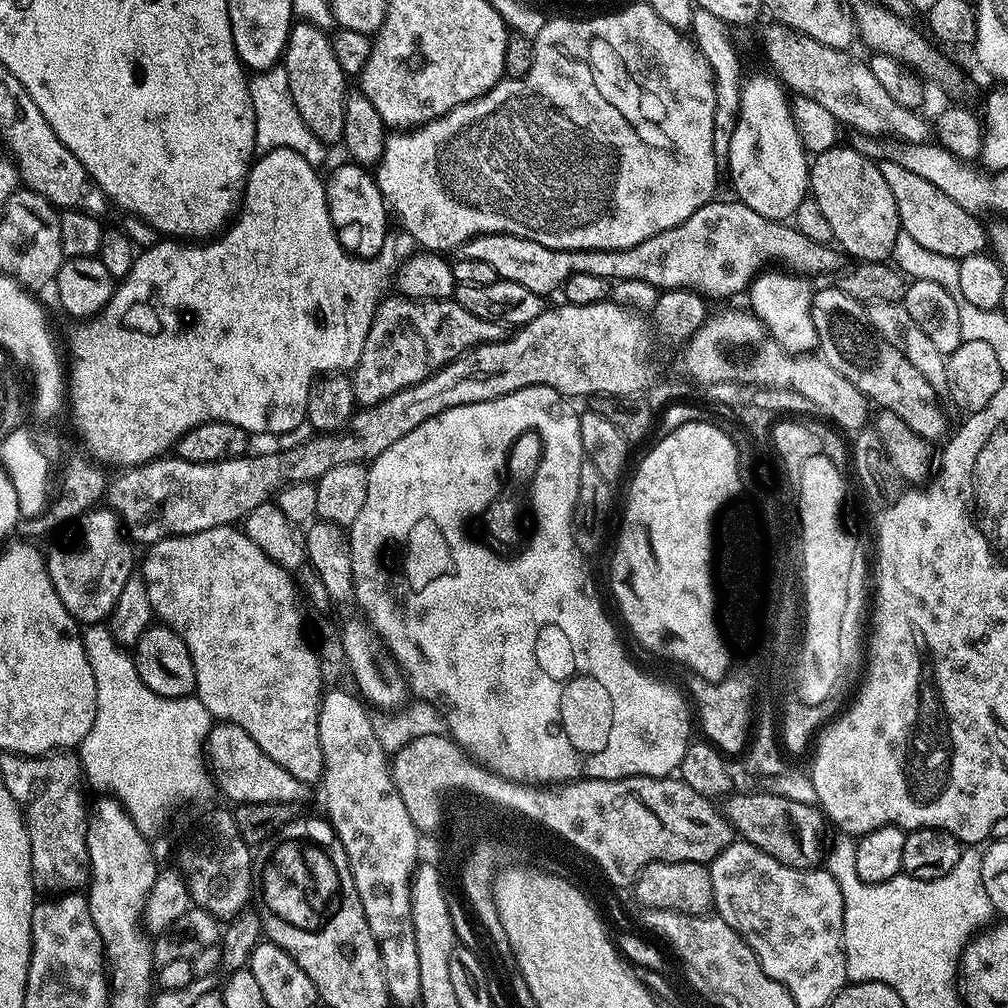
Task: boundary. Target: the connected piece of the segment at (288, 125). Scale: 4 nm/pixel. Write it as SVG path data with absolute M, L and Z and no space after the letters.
M283 67L257 71L249 79L248 89L250 102L254 106L257 149L265 153L275 148L289 148L294 150L294 154L302 154L312 168L323 169L328 160L329 145L314 138L314 134L310 134L310 126L302 122L302 114L298 114L298 106L294 106L294 94L290 94L290 78L286 78Z

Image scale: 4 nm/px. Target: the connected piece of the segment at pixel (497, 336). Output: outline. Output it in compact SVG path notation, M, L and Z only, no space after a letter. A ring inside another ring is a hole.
M385 299L376 305L370 332L366 334L366 344L362 346L355 368L351 369L350 379L357 405L382 402L398 390L422 382L430 373L438 371L451 360L457 360L469 348L505 339L503 323L478 318L478 314L470 314L470 310L456 303L455 299L395 299Z

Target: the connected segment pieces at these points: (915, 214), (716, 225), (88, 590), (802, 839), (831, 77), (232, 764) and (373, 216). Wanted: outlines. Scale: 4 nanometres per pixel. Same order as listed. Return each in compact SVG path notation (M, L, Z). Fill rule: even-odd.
M879 161L882 178L886 178L886 186L890 186L890 194L894 194L894 202L898 206L898 218L903 232L910 234L914 242L926 246L926 250L934 250L934 254L946 254L963 258L980 254L986 248L986 230L979 224L977 217L958 206L954 198L950 198L938 186L926 182L926 178L918 178L910 170L898 166L898 162Z
M714 198L706 206L694 210L694 214L686 218L686 222L670 230L662 230L662 234L654 234L654 238L646 238L646 242L638 242L638 246L630 246L626 250L558 250L542 246L542 242L534 242L530 238L499 232L475 236L473 240L468 240L462 245L462 256L486 262L486 266L490 266L499 279L518 282L518 286L526 286L526 290L534 290L534 294L543 297L547 297L548 292L554 291L555 288L556 291L563 289L564 283L574 274L598 274L598 278L609 282L638 278L638 282L650 282L658 290L687 290L711 298L736 296L740 291L741 295L769 266L779 266L789 273L805 278L841 271L841 253L832 244L810 242L810 238L806 238L806 234L799 232L791 223L762 218L762 214L754 214L754 210L741 204L739 199L720 199Z
M96 506L85 512L79 517L76 526L76 537L73 538L72 544L66 545L61 552L47 553L46 563L54 590L58 598L62 598L62 606L66 606L66 610L76 621L87 626L107 621L111 617L114 606L118 602L118 594L122 594L122 586L126 586L126 582L134 575L133 545L122 527L120 517L107 506Z
M771 790L752 792L749 796L732 794L727 797L726 803L728 805L723 805L722 811L743 843L752 844L758 850L770 854L770 858L791 868L815 869L819 865L816 863L825 859L826 817L815 803L791 800Z
M779 22L769 23L764 32L764 56L773 73L789 93L805 96L814 102L819 102L834 114L834 118L841 125L849 124L856 128L857 133L881 137L889 134L897 140L909 144L925 143L930 132L930 124L920 117L919 111L898 106L886 89L874 78L862 59L855 60L851 51L843 48L822 46L822 42L814 42L806 34ZM888 132L888 133L882 133Z
M213 723L208 732L206 745L206 760L214 777L215 787L226 799L232 800L233 805L253 804L254 802L270 802L271 804L299 805L310 792L309 785L304 784L290 770L278 766L270 754L262 754L258 742L242 730L242 726Z
M345 162L326 176L324 193L330 210L330 222L334 226L338 242L349 256L359 256L361 260L379 256L390 234L390 209L376 184L375 175L367 167Z

